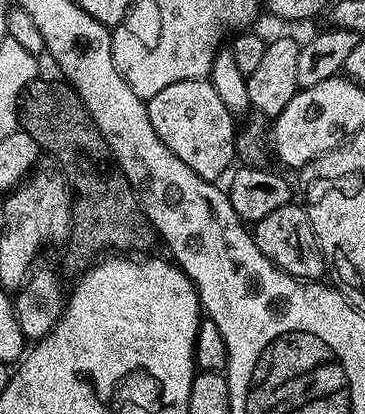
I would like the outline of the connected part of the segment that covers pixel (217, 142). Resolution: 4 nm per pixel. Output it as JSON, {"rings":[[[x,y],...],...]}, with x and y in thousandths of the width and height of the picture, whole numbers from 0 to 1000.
{"rings":[[[578,193],[490,196],[466,200],[433,220],[433,229],[403,237],[405,275],[422,316],[433,316],[433,336],[455,345],[521,413],[532,413],[553,432],[584,442],[600,440],[614,415],[627,415],[625,396],[647,379],[647,324],[641,278],[597,239],[597,220],[586,220]]]}

